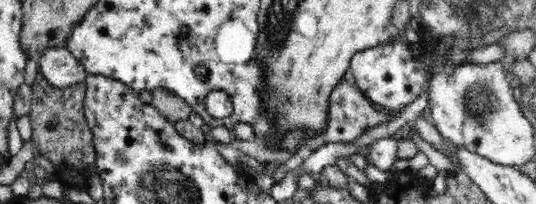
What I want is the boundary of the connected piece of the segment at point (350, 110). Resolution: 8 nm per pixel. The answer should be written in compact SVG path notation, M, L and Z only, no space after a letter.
M342 79L334 86L329 97L327 109L327 129L322 133L326 143L351 142L360 137L368 128L395 118L398 112L379 109L378 106L362 93L362 90Z

